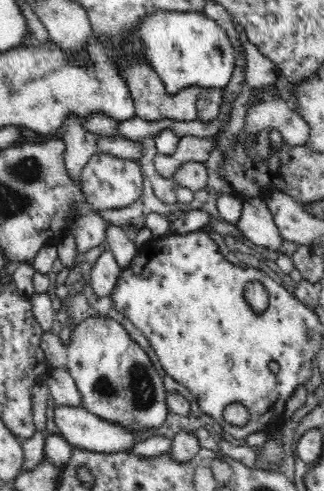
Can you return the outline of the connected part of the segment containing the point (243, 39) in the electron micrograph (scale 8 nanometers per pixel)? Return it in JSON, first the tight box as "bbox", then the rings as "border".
{"bbox":[232,20,279,87],"border":[[[233,20],[232,25],[238,33],[238,40],[244,51],[246,51],[247,59],[247,72],[246,72],[246,82],[251,87],[264,87],[264,85],[272,85],[276,83],[276,75],[278,75],[279,70],[270,61],[270,58],[264,57],[262,53],[252,45],[247,39],[246,33],[244,33],[244,27],[240,25],[237,21]]]}

